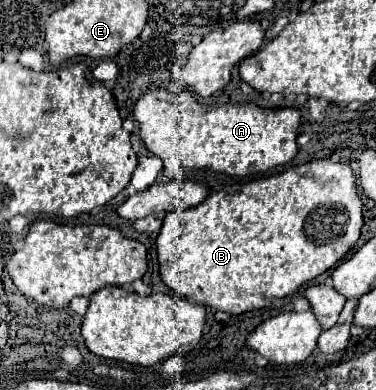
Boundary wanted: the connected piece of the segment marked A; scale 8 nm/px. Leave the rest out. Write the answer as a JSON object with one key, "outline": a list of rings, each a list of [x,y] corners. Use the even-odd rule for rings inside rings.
{"outline":[[[152,91],[138,99],[134,107],[134,119],[140,125],[140,139],[144,141],[146,149],[162,159],[162,173],[172,181],[183,181],[183,169],[198,169],[198,171],[212,171],[224,173],[230,177],[250,177],[274,169],[292,161],[298,153],[296,137],[300,127],[300,113],[296,109],[260,109],[254,103],[242,105],[208,105],[198,103],[188,91],[168,93],[168,91]]]}

